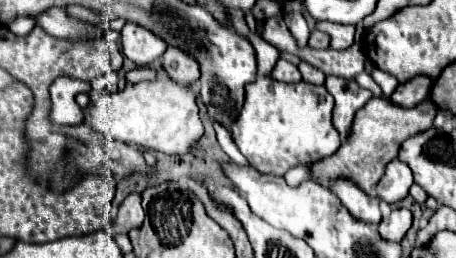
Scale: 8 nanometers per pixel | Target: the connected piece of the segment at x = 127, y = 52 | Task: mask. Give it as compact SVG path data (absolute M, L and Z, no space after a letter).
M128 22L122 28L122 52L136 66L156 64L166 48L166 42L162 42L162 38L158 38L156 34L150 34L150 30L146 30L144 26Z

